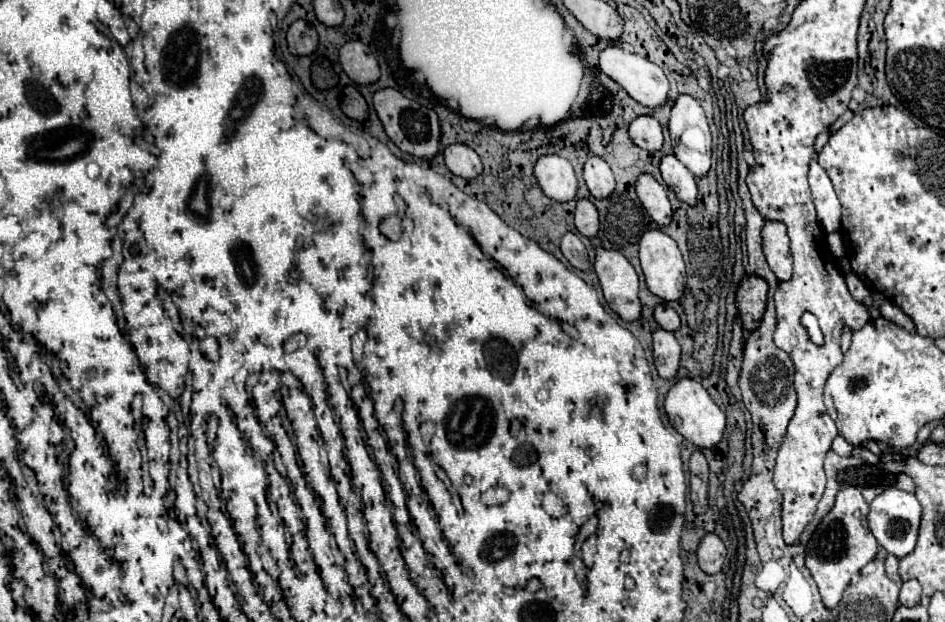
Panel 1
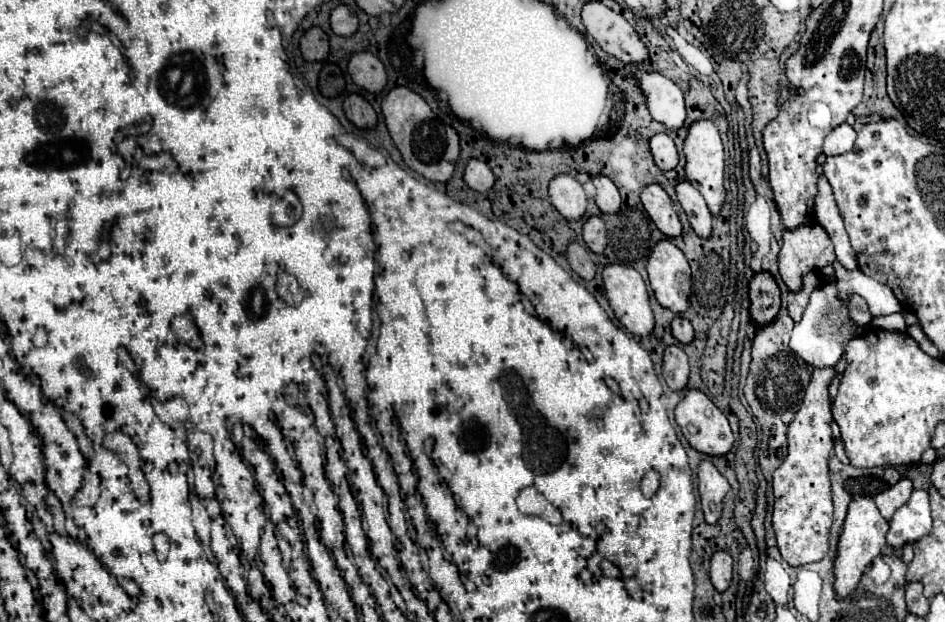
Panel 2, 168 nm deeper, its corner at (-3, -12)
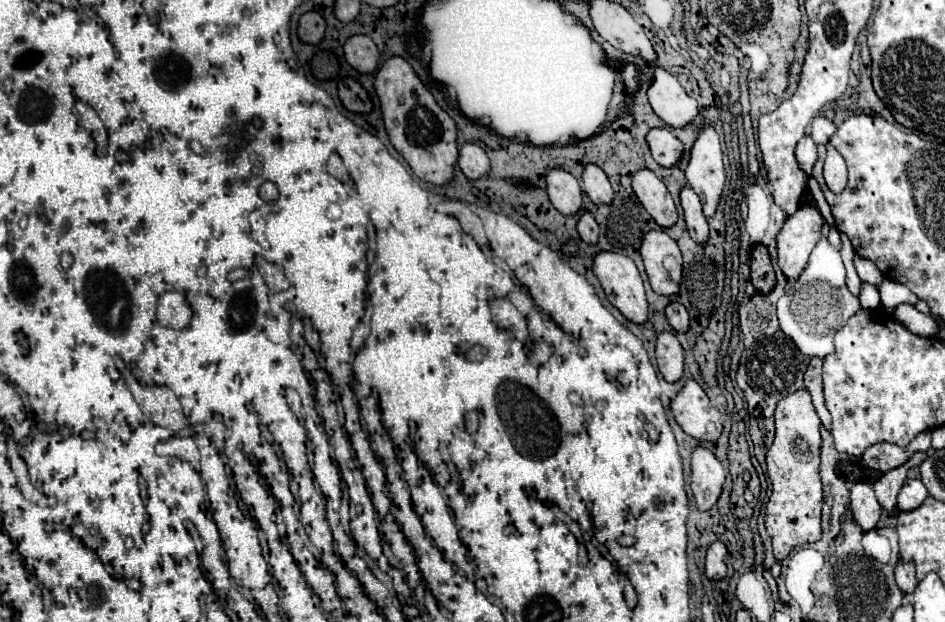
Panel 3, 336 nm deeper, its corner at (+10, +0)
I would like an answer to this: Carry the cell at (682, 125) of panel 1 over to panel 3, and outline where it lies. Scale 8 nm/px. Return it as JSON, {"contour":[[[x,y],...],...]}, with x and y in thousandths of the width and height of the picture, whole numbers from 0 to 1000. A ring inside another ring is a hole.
{"contour":[[[751,199],[741,203],[724,280],[730,302],[743,322],[745,347],[753,350],[766,302],[766,267],[760,215]]]}

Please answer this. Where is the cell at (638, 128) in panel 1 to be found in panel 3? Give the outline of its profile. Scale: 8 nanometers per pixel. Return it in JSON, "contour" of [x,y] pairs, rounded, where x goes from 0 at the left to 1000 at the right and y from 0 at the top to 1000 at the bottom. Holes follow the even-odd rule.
{"contour":[[[690,206],[684,215],[684,228],[686,228],[686,238],[690,244],[690,254],[698,267],[711,270],[717,264],[724,235],[715,219],[711,219],[711,212],[707,206]]]}

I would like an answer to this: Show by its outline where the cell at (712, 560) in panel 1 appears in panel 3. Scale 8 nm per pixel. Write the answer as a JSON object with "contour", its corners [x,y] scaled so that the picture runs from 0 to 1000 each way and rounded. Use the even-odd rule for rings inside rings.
{"contour":[[[764,871],[751,875],[747,887],[747,926],[751,932],[764,932],[768,926],[768,878]]]}

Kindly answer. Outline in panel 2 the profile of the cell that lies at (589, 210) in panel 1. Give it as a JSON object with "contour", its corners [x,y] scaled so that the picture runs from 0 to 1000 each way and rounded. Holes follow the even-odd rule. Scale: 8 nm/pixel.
{"contour":[[[625,347],[619,363],[617,363],[617,383],[619,392],[630,405],[630,408],[638,408],[640,395],[642,395],[642,379],[640,379],[640,357],[632,347]]]}

